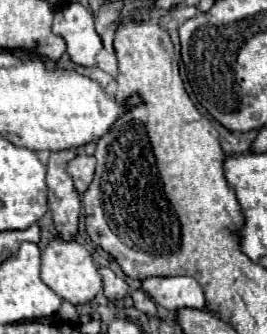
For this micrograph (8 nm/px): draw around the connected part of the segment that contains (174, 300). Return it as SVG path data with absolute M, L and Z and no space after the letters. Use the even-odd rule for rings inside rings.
M149 277L143 281L143 291L159 305L163 305L169 311L181 309L181 307L205 307L205 295L201 285L187 277Z

